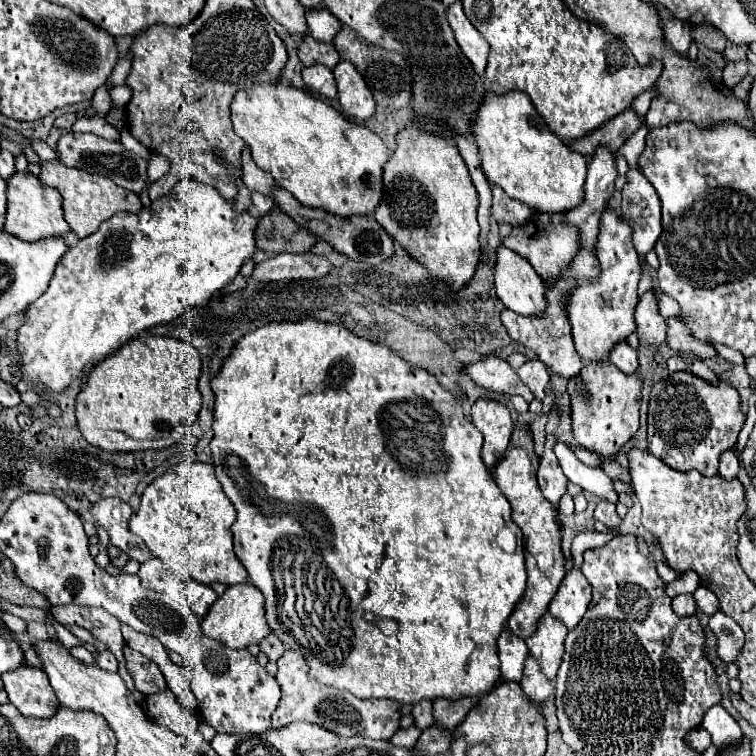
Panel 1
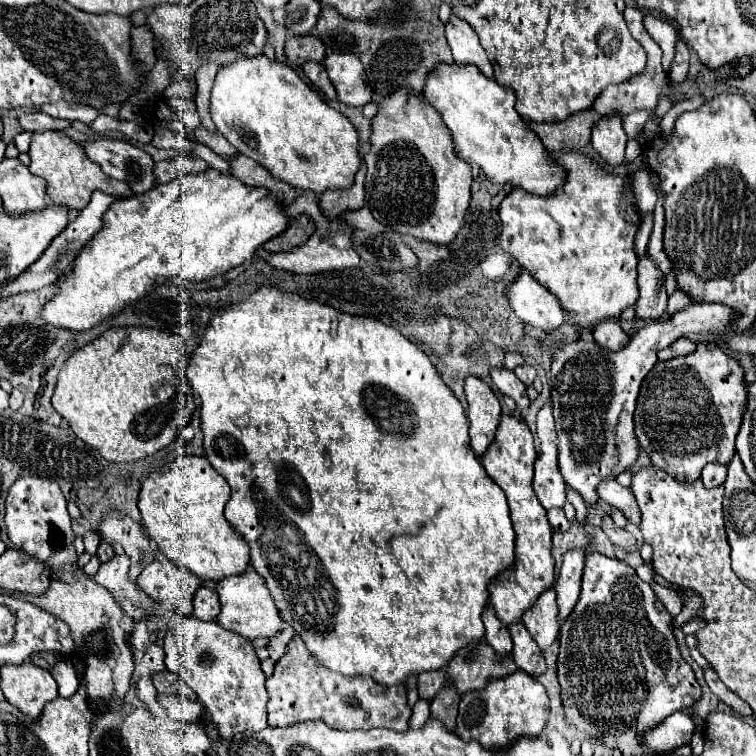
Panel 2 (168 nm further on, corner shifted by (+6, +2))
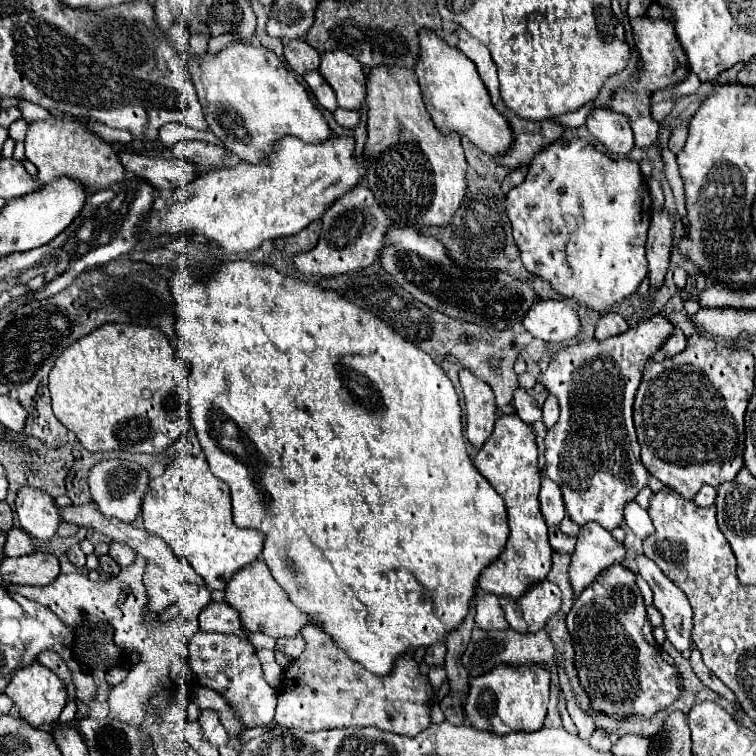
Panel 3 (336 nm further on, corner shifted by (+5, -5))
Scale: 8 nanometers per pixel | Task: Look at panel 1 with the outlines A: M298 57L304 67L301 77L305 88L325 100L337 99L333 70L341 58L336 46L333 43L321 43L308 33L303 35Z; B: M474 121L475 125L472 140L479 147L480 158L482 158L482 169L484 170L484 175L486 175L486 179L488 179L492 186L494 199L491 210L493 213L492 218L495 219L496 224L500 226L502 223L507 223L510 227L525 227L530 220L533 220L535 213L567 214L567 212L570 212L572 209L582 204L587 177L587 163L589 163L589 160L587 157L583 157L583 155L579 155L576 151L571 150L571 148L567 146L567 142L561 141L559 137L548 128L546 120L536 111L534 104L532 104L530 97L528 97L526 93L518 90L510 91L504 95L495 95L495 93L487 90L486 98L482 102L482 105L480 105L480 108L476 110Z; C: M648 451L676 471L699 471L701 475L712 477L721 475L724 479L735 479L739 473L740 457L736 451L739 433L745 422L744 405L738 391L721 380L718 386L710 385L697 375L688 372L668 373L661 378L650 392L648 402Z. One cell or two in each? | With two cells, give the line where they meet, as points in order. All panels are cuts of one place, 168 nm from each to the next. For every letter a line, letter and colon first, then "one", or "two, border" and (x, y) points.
A: two, border (304, 67), (321, 63), (332, 70)
B: two, border (492, 186), (498, 185), (512, 198), (524, 202), (535, 212)
C: two, border (735, 448), (727, 448), (719, 455), (717, 473)

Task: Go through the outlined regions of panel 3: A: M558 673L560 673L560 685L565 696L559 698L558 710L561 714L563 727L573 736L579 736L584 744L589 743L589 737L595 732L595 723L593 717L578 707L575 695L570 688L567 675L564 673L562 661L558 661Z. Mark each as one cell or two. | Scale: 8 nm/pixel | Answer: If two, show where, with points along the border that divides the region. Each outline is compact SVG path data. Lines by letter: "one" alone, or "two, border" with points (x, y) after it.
A: two, border (565, 696), (565, 707), (578, 731), (578, 735)

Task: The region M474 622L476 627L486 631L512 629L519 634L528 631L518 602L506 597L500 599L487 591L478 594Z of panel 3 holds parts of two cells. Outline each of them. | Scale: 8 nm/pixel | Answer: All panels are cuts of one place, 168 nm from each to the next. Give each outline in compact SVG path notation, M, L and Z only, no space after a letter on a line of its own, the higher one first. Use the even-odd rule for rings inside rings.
M487 591L478 594L474 622L476 627L486 631L505 631L505 629L509 629L504 618L500 598L487 593Z
M502 597L500 604L503 607L504 618L506 623L508 623L509 629L519 634L526 633L528 631L528 624L526 624L523 618L519 603L509 598Z

